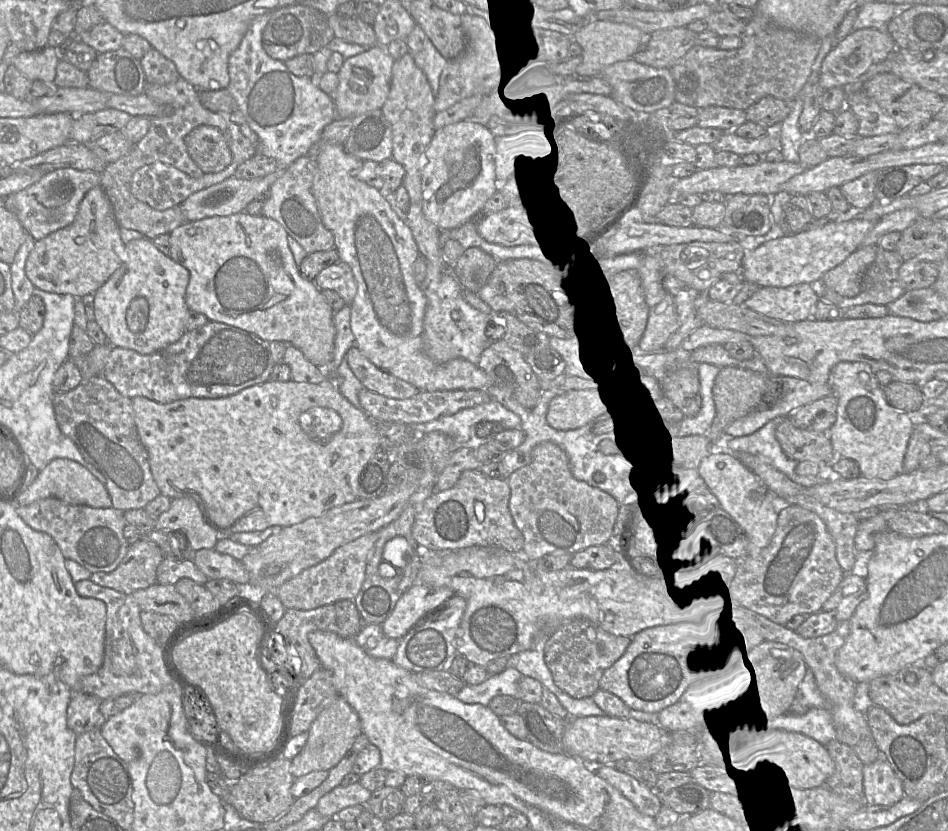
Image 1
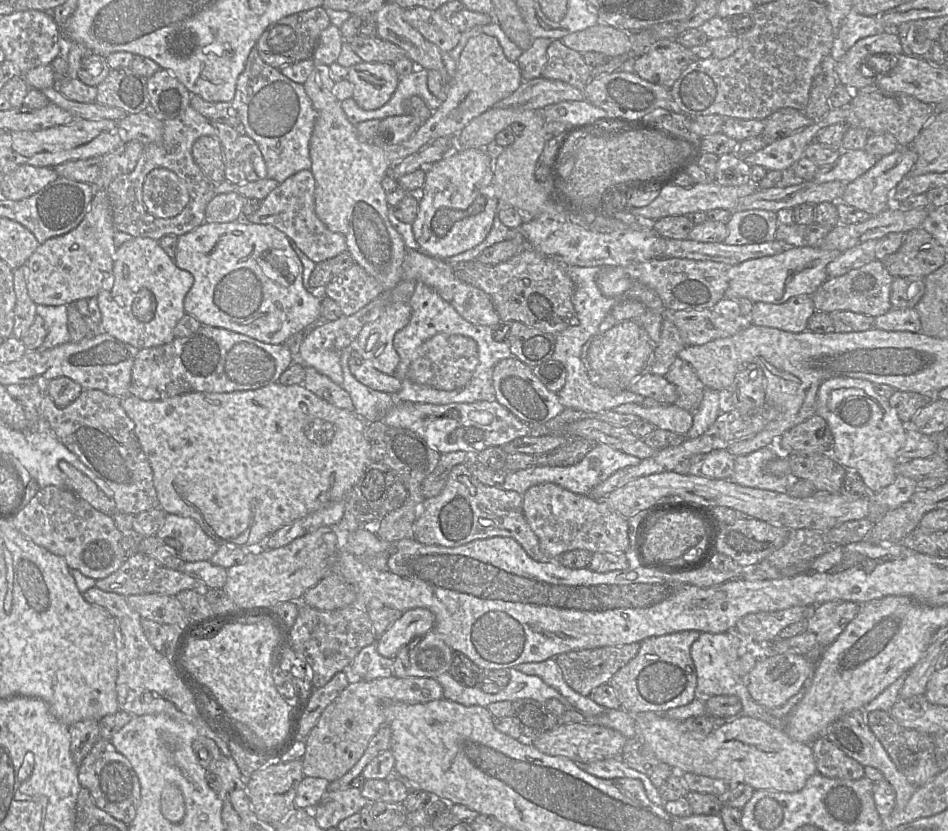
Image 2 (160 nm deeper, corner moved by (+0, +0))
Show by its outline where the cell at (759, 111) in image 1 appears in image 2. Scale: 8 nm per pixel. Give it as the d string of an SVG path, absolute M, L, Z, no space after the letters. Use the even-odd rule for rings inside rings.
M781 108L762 122L761 136L767 144L799 132L811 123L803 112L794 108Z

